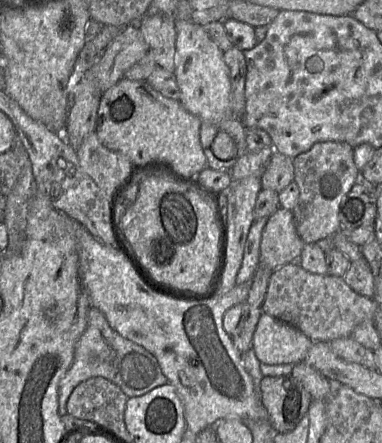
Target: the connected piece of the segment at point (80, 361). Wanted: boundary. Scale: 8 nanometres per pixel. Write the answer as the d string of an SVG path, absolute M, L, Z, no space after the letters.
M91 307L88 312L87 327L75 345L73 362L59 382L58 413L60 417L67 414L67 401L74 388L93 377L102 377L113 382L128 398L142 396L169 382L155 356L142 346L118 334L109 325L104 314L95 307Z

